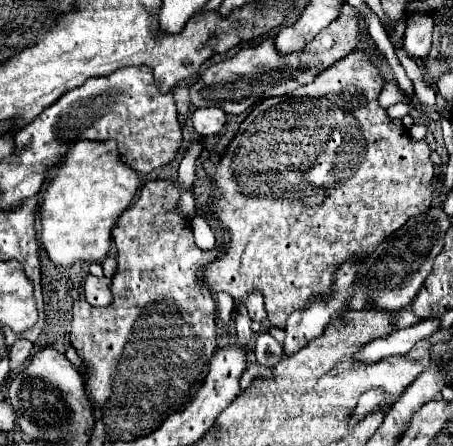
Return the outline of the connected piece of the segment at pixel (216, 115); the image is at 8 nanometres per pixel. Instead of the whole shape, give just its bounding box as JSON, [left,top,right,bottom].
[192,107,226,135]

